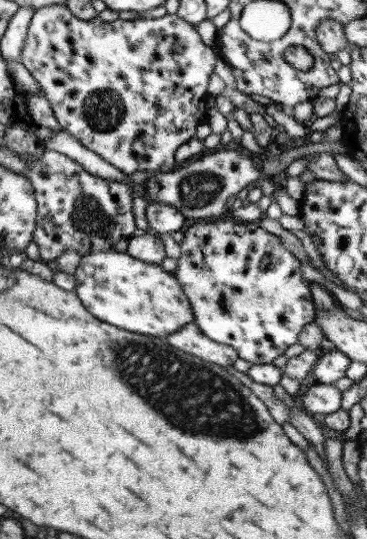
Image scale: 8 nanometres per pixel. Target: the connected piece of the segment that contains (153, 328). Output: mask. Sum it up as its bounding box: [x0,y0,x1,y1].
[74,247,194,338]

